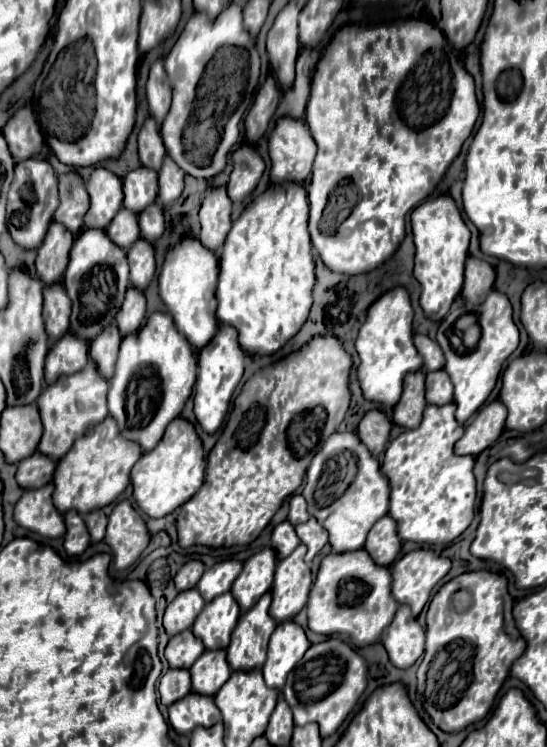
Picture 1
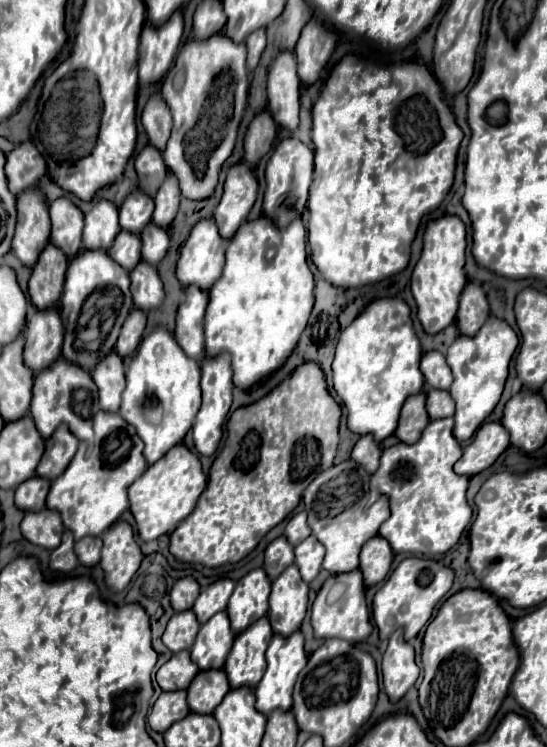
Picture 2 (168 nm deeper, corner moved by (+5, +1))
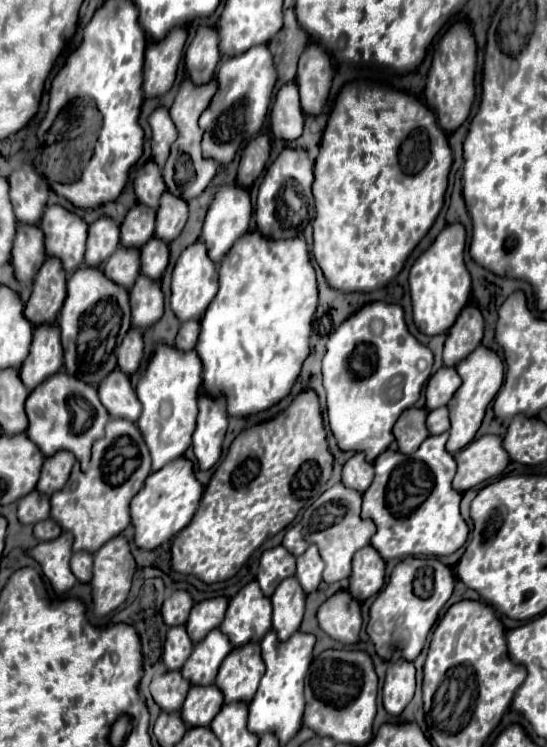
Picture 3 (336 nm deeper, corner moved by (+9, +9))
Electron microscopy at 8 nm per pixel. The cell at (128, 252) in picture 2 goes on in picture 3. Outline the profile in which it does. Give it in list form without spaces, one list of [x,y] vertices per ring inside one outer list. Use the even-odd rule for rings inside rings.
[[[119,246],[117,252],[105,262],[103,272],[115,284],[121,284],[127,290],[131,290],[131,286],[139,276],[139,252]]]

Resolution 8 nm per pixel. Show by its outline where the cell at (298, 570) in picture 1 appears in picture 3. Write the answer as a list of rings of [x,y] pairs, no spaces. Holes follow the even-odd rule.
[[[291,576],[283,580],[275,594],[271,596],[273,602],[273,630],[277,632],[279,640],[289,640],[293,636],[303,620],[305,612],[305,594],[299,586],[297,578]]]

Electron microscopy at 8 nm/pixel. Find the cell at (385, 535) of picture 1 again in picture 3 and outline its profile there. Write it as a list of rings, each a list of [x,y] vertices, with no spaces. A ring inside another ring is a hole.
[[[373,546],[361,548],[353,558],[353,572],[349,576],[349,594],[357,602],[365,602],[383,588],[385,562]]]

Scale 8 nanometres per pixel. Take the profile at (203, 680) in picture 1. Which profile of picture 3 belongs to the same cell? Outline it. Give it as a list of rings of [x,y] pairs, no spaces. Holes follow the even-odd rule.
[[[215,684],[191,686],[181,710],[181,718],[185,720],[187,728],[209,728],[221,706],[223,696]]]

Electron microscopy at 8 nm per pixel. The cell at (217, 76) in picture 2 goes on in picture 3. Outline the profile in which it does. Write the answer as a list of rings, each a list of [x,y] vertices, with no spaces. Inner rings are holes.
[[[187,78],[181,82],[179,90],[177,90],[177,96],[175,96],[175,102],[173,106],[169,108],[171,112],[171,118],[175,122],[175,128],[177,128],[177,140],[171,148],[171,156],[163,168],[163,180],[167,184],[167,190],[173,194],[173,196],[181,196],[183,200],[191,200],[195,196],[199,196],[207,184],[213,180],[215,176],[215,162],[213,160],[205,160],[203,154],[201,154],[201,138],[197,136],[197,120],[201,116],[201,112],[207,108],[213,92],[217,90],[217,84],[215,80],[207,82],[205,86],[193,86]]]

